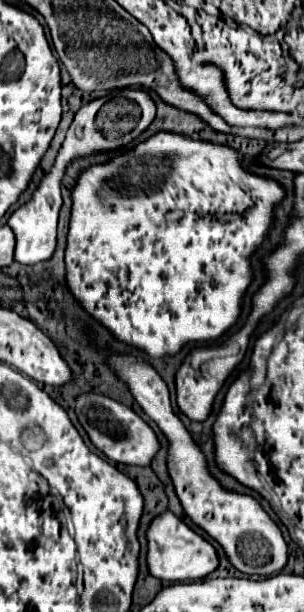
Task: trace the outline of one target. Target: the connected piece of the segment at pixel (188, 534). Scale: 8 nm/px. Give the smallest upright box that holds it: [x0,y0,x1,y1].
[146,512,218,582]

